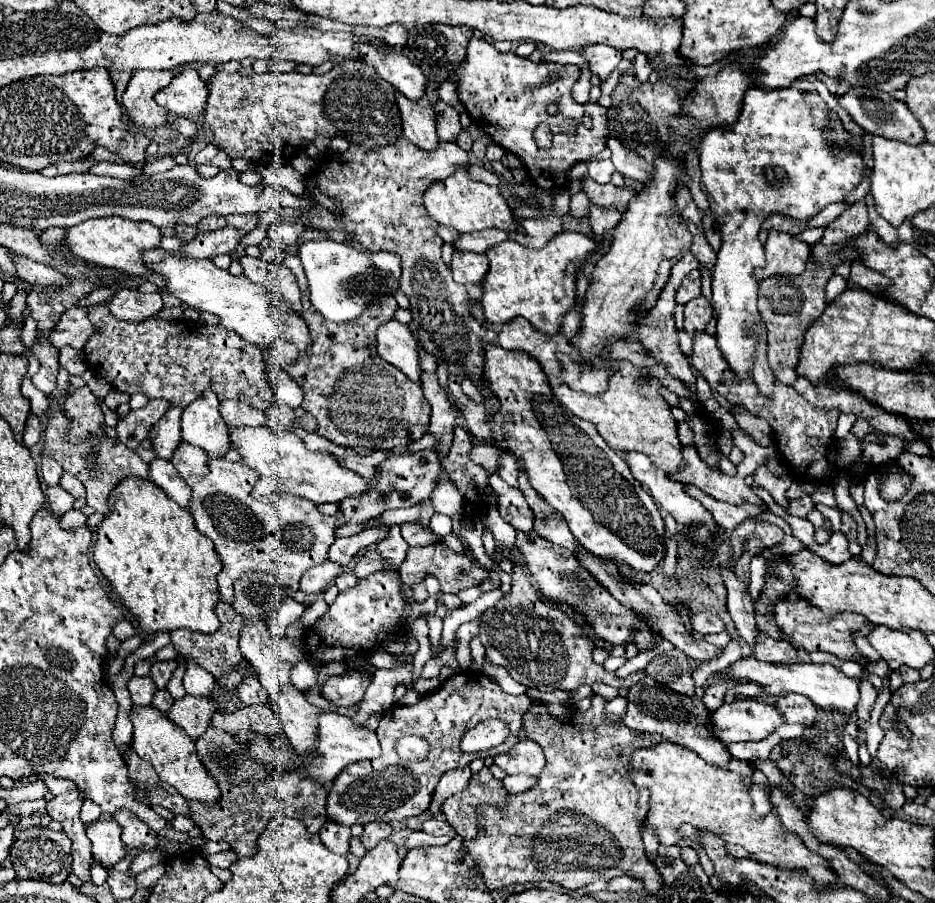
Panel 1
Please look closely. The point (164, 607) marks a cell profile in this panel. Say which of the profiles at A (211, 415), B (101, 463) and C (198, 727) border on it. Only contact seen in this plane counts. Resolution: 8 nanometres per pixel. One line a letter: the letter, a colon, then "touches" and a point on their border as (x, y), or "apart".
A: apart
B: touches (118, 484)
C: apart

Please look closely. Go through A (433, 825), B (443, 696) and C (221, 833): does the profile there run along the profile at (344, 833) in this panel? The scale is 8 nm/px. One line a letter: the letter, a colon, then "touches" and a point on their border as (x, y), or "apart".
A: apart
B: touches (338, 823)
C: touches (321, 826)

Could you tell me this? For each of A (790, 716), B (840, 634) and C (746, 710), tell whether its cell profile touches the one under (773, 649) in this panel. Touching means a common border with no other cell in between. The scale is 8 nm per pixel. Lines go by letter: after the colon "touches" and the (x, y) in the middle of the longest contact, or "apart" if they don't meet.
A: apart
B: touches (791, 642)
C: apart

